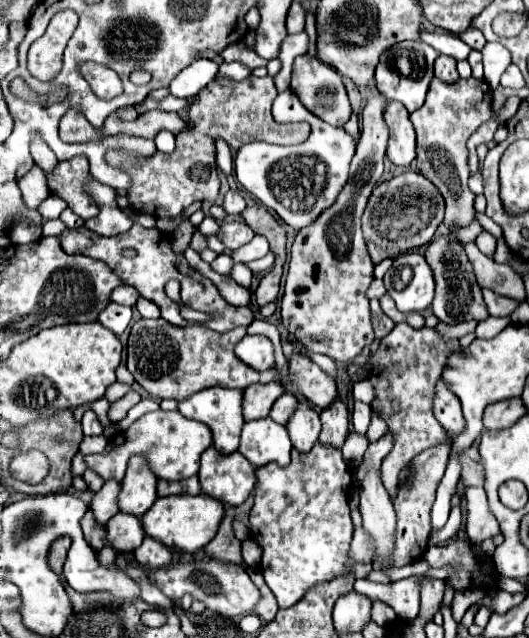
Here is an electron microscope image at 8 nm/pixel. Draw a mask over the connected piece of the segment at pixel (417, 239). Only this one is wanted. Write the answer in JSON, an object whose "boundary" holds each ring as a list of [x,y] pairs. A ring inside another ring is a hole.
{"boundary":[[[404,172],[388,182],[378,184],[362,216],[364,240],[368,244],[372,262],[378,264],[384,258],[396,258],[402,252],[426,246],[444,220],[444,208],[446,204],[442,194],[420,172]]]}

